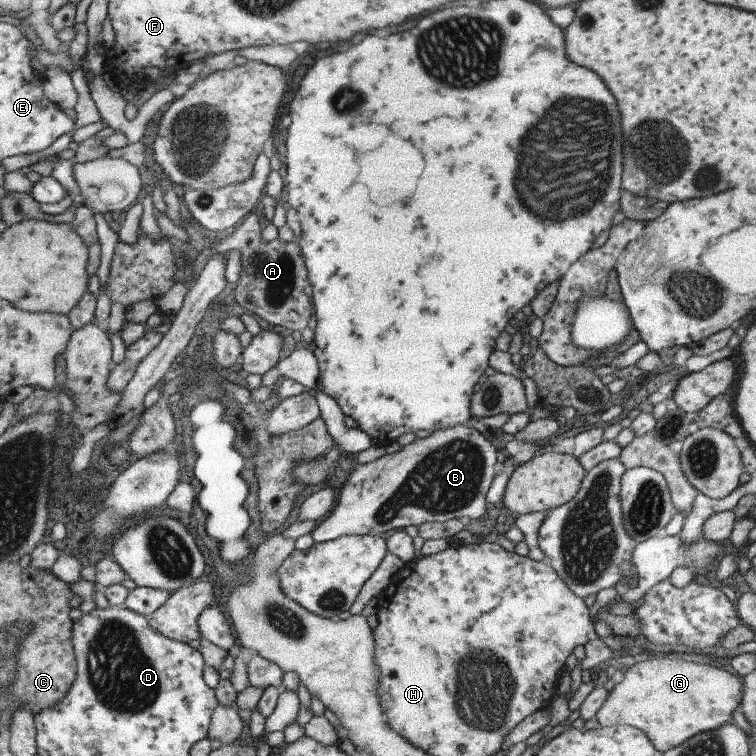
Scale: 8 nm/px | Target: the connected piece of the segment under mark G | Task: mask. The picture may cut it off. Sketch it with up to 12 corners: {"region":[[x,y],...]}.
{"region":[[657,654],[594,716],[660,753],[732,722],[742,679]]}

